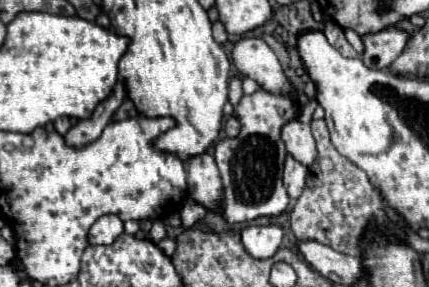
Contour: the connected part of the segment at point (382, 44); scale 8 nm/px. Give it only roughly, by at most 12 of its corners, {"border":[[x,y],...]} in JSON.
{"border":[[399,27],[365,35],[363,63],[387,69],[409,33]]}

